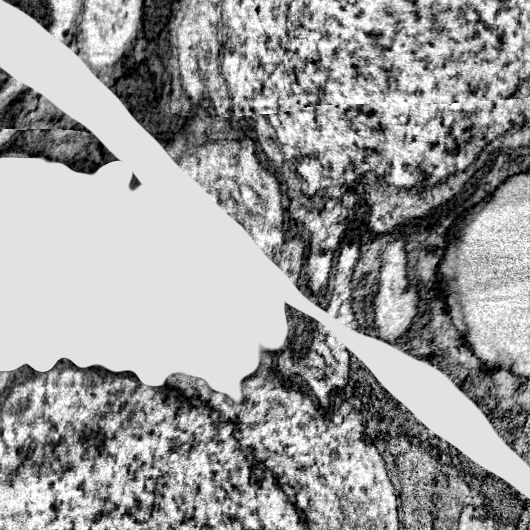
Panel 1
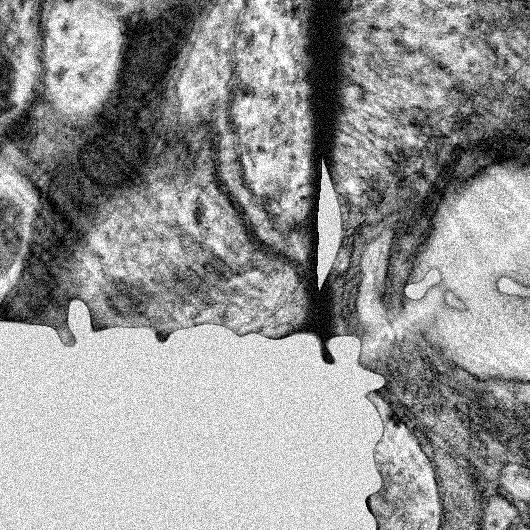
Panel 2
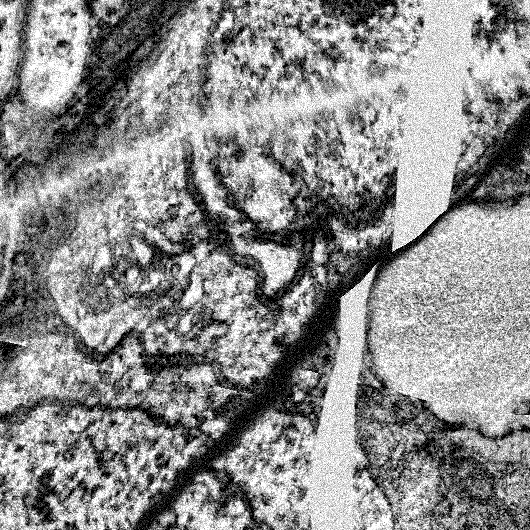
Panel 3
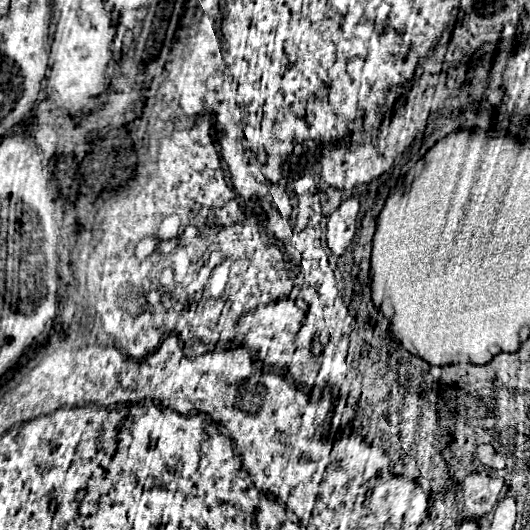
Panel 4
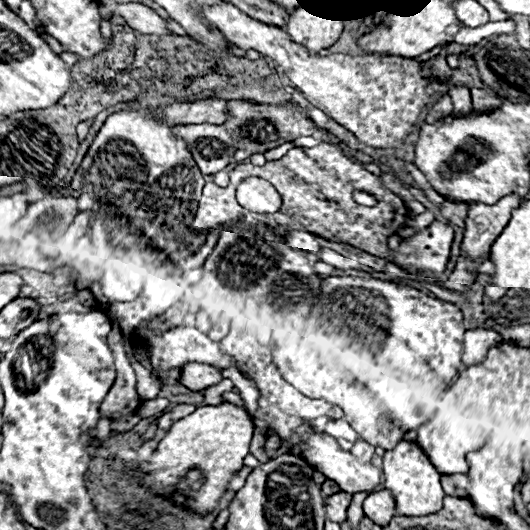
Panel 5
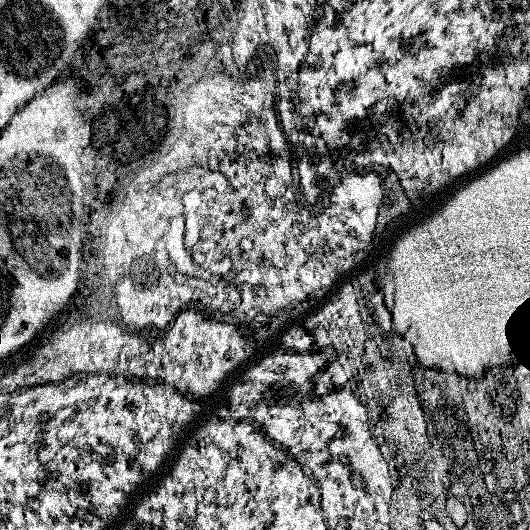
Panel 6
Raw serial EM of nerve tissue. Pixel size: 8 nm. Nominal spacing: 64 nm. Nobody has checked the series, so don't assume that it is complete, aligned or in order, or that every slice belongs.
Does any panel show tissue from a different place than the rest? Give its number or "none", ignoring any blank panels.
5

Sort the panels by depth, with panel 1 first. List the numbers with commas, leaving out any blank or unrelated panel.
1, 2, 3, 4, 6

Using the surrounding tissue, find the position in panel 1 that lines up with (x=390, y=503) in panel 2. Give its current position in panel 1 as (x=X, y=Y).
(x=350, y=519)

